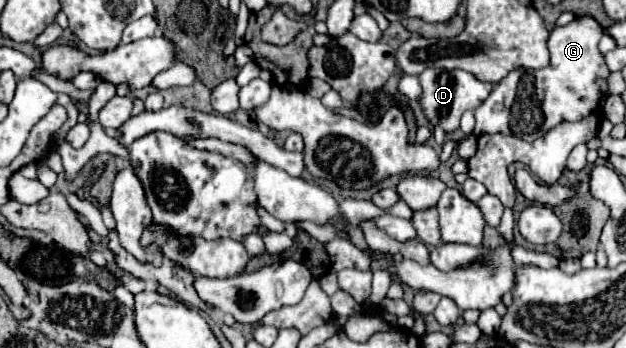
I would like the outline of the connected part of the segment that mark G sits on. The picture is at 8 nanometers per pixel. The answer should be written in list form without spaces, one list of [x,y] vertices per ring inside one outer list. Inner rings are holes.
[[[581,16],[563,28],[555,28],[549,34],[549,52],[551,52],[549,64],[539,70],[531,70],[531,68],[513,70],[499,84],[495,84],[489,98],[475,110],[477,124],[475,124],[473,134],[479,136],[485,132],[487,134],[501,132],[501,134],[517,136],[525,142],[533,142],[539,136],[547,134],[551,128],[555,128],[563,120],[581,120],[587,114],[591,114],[593,110],[601,110],[605,104],[605,98],[607,98],[607,76],[609,76],[609,68],[603,60],[603,54],[597,48],[601,36],[603,36],[603,28],[591,16]],[[513,104],[515,104],[515,126],[511,126]]]

